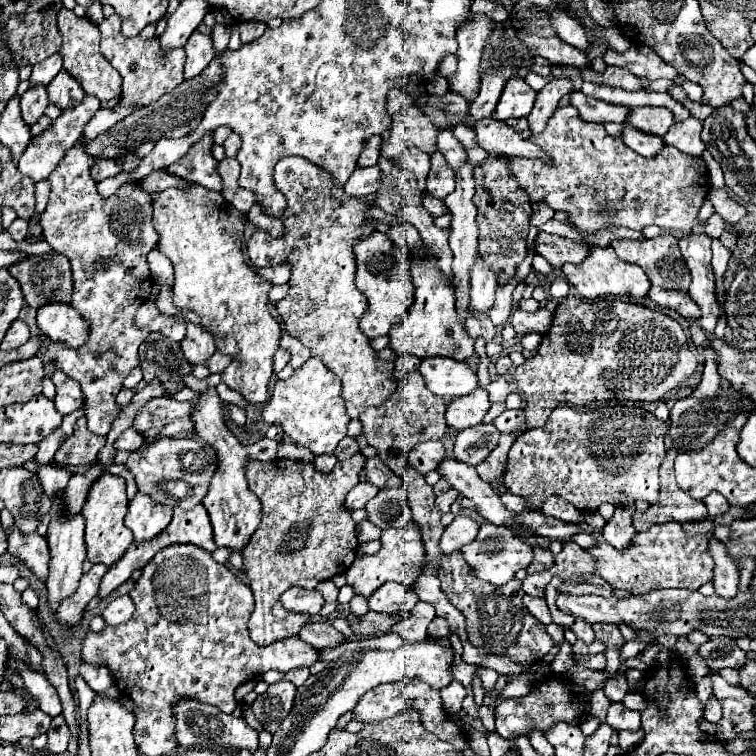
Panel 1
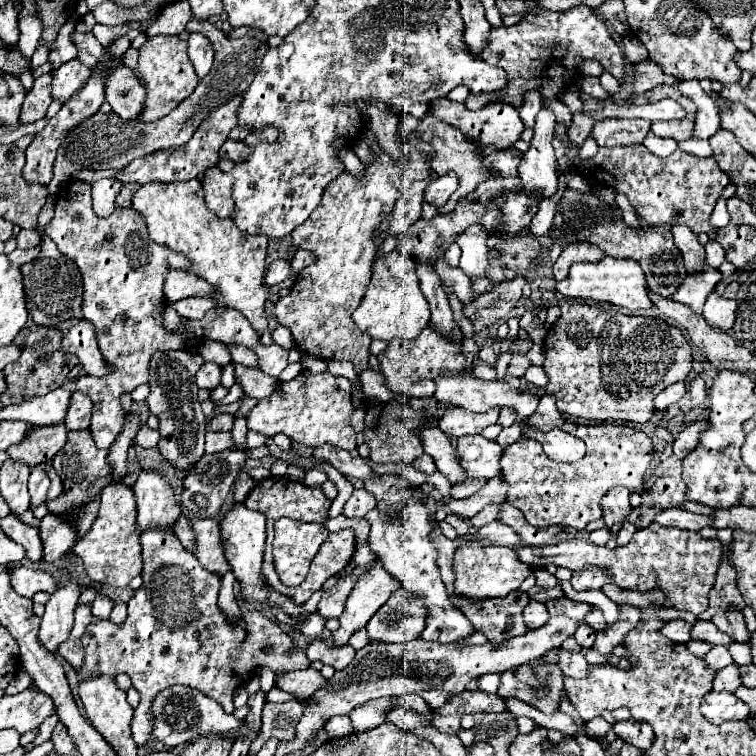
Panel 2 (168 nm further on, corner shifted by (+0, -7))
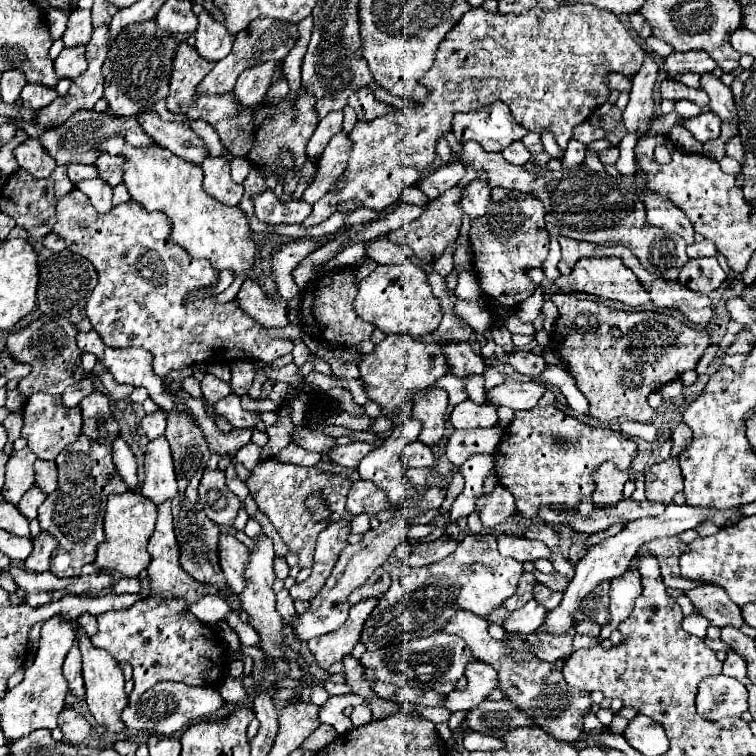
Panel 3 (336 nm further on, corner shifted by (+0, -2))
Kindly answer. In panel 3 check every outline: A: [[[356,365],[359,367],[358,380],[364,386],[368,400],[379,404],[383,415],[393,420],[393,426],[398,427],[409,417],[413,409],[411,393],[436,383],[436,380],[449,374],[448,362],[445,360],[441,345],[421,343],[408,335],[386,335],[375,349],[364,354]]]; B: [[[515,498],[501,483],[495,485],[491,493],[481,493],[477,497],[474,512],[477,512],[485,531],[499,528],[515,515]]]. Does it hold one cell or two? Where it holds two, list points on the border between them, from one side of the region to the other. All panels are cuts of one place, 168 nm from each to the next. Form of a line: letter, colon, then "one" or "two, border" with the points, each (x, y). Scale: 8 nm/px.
A: one
B: one

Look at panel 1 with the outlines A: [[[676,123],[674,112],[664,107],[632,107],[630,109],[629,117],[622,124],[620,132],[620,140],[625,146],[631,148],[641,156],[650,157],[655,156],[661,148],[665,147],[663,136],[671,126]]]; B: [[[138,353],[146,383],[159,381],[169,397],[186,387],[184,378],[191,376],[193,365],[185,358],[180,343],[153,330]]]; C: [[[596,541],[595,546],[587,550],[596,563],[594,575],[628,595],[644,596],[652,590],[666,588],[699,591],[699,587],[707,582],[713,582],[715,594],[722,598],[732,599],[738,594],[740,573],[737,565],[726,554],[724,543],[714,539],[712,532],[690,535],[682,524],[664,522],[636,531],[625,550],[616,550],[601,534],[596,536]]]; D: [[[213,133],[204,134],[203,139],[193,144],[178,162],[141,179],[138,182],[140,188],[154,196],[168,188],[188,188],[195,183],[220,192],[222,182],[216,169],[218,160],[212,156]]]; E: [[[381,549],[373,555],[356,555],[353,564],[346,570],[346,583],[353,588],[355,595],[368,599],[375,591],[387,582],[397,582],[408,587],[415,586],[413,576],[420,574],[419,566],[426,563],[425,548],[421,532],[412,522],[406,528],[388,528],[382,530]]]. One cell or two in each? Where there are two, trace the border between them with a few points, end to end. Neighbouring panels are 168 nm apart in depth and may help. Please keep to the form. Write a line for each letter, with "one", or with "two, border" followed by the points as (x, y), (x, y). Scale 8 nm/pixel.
A: two, border (624, 124), (628, 123), (647, 133), (662, 136)
B: one
C: two, border (713, 538), (709, 542), (709, 552), (714, 562), (713, 581)
D: two, border (164, 169), (173, 175), (183, 177), (191, 182)
E: one

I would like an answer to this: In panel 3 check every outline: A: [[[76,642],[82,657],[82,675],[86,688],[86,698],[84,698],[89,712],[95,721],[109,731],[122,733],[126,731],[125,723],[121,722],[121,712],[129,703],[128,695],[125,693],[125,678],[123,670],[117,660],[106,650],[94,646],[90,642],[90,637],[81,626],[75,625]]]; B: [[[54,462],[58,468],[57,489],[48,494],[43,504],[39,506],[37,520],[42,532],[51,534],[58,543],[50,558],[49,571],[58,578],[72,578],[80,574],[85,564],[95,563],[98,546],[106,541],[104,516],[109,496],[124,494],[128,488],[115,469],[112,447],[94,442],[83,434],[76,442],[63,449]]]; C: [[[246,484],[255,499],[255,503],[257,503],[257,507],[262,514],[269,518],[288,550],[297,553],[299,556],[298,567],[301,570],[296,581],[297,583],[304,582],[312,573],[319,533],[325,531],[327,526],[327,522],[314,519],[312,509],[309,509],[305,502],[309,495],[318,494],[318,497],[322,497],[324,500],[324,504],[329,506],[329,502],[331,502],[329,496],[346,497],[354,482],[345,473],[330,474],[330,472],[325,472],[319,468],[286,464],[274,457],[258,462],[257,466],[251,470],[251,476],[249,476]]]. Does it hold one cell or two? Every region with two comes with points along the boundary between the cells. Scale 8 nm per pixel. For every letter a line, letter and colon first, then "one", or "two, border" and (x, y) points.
A: one
B: one
C: one

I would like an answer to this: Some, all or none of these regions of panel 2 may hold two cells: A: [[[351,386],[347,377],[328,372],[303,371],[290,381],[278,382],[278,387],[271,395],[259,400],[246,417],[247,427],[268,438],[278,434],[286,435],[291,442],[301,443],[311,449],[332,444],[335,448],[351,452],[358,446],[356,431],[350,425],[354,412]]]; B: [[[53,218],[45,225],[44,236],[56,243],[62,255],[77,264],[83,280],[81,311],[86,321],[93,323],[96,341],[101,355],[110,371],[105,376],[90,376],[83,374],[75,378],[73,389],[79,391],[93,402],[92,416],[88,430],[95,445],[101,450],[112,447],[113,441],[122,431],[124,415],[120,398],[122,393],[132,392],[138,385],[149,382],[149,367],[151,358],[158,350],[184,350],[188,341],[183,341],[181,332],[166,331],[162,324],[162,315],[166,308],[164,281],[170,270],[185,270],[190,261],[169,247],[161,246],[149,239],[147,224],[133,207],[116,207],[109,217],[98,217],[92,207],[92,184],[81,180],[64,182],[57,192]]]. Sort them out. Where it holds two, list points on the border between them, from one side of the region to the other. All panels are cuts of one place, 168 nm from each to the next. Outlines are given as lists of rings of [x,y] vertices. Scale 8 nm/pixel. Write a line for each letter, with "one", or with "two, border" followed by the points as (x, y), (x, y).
A: one
B: one

